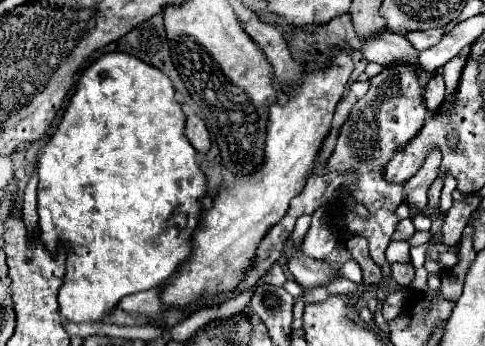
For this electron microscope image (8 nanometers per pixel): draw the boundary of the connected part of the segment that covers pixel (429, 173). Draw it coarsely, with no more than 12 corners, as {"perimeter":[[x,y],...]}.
{"perimeter":[[432,152],[422,170],[404,184],[406,204],[426,206],[426,192],[436,180],[440,154]]}

